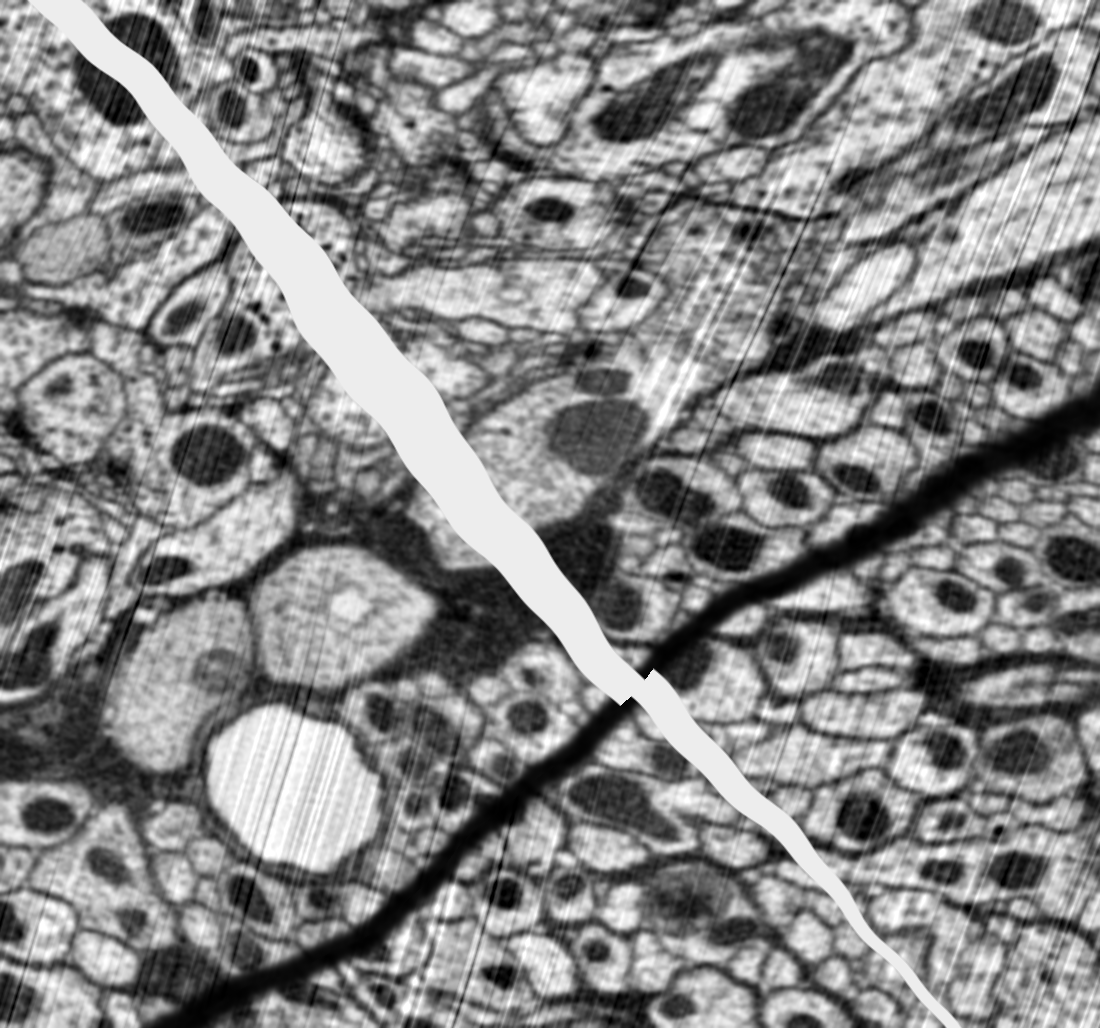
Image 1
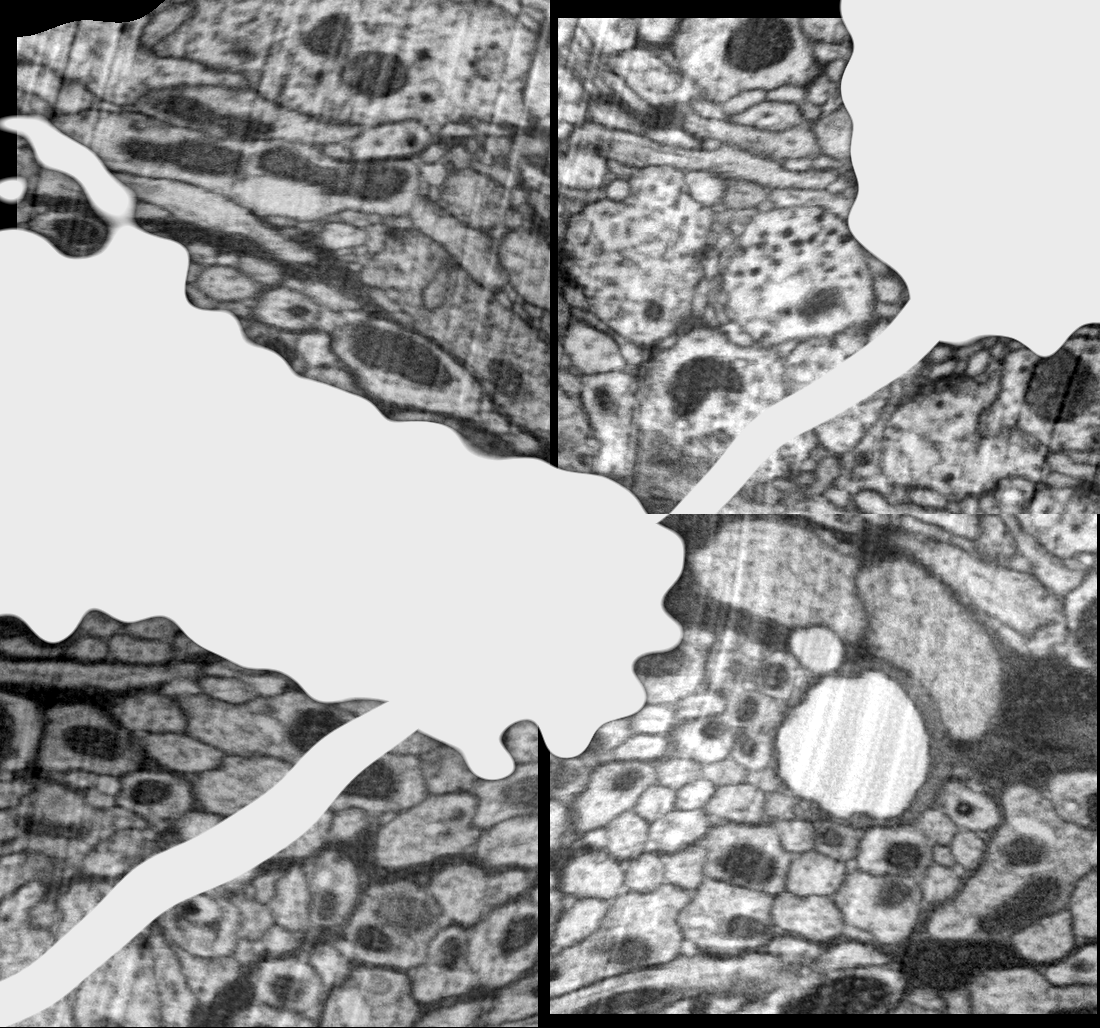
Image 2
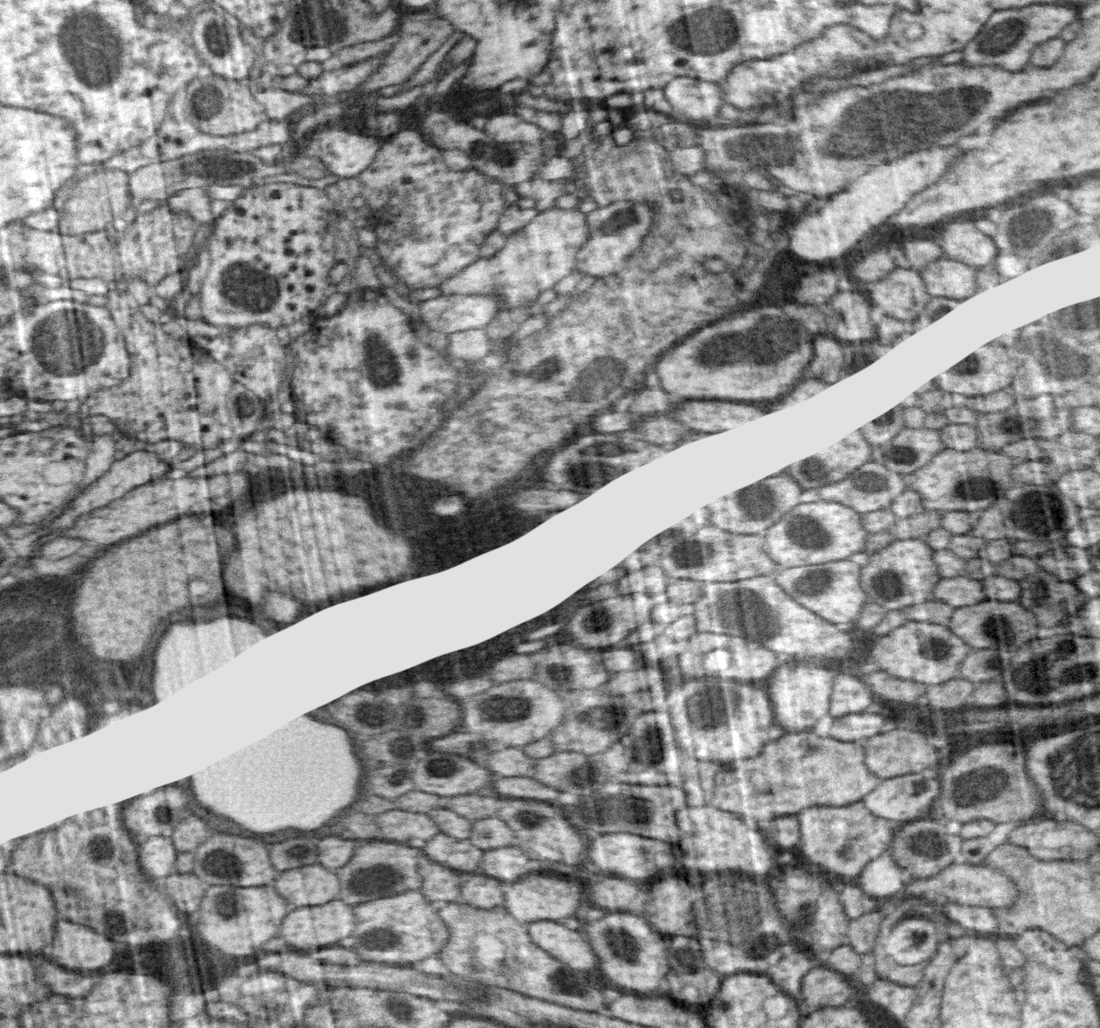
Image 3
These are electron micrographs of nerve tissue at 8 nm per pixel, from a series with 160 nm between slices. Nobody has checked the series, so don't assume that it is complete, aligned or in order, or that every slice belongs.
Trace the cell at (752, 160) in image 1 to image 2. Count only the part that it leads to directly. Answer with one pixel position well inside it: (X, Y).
(390, 143)

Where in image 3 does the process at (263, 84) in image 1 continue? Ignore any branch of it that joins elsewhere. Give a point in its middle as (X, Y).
(225, 52)

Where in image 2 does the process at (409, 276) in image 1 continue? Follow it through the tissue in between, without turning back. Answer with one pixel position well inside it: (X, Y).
(533, 268)

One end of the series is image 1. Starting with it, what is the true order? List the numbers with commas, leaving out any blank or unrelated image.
1, 3, 2

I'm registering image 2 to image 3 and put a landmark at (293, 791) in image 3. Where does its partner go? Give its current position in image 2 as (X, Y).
(830, 775)

